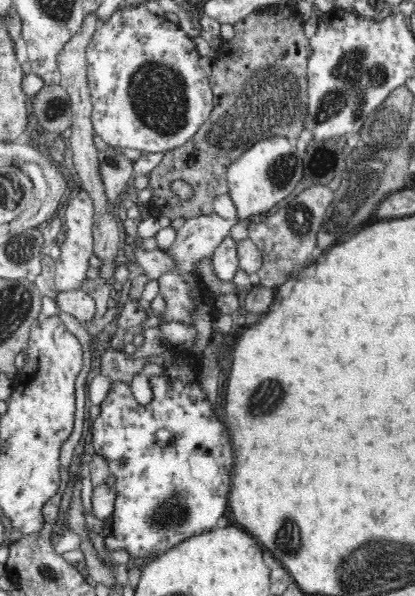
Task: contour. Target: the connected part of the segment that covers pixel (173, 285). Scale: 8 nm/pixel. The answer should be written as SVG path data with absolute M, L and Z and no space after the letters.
M166 273L157 279L160 285L160 295L165 300L165 311L162 313L162 321L182 321L182 323L192 323L190 319L190 297L188 297L188 285L184 283L182 277L174 273Z

